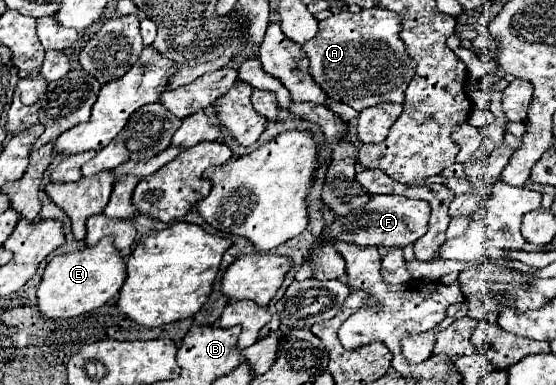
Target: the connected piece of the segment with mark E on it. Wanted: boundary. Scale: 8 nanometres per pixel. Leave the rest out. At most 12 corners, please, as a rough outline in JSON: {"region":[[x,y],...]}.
{"region":[[110,237],[56,255],[36,289],[44,319],[118,295],[126,265]]}

